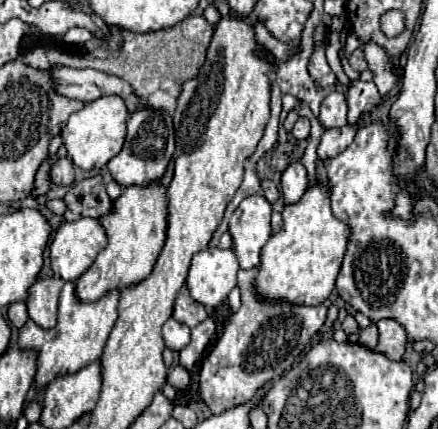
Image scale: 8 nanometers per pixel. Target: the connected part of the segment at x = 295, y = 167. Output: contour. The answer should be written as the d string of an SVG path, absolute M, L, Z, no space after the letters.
M292 162L284 174L282 174L282 182L280 182L280 190L282 190L282 198L284 204L290 206L294 202L300 202L302 194L308 188L308 178L306 178L306 170L300 162Z

